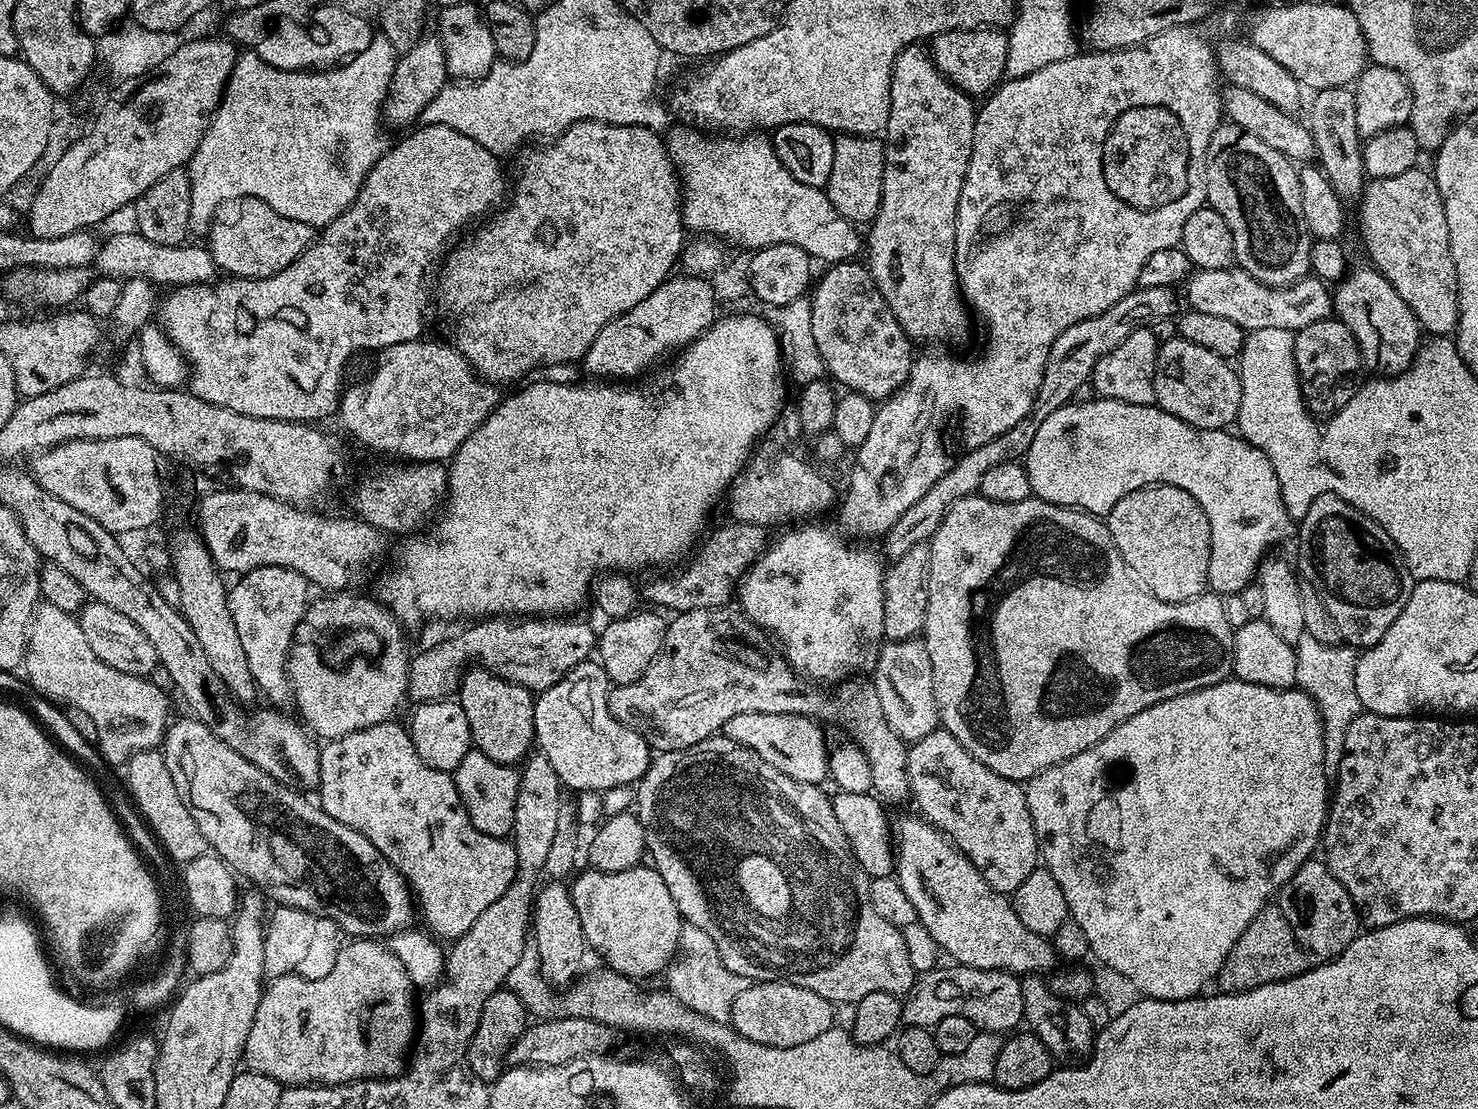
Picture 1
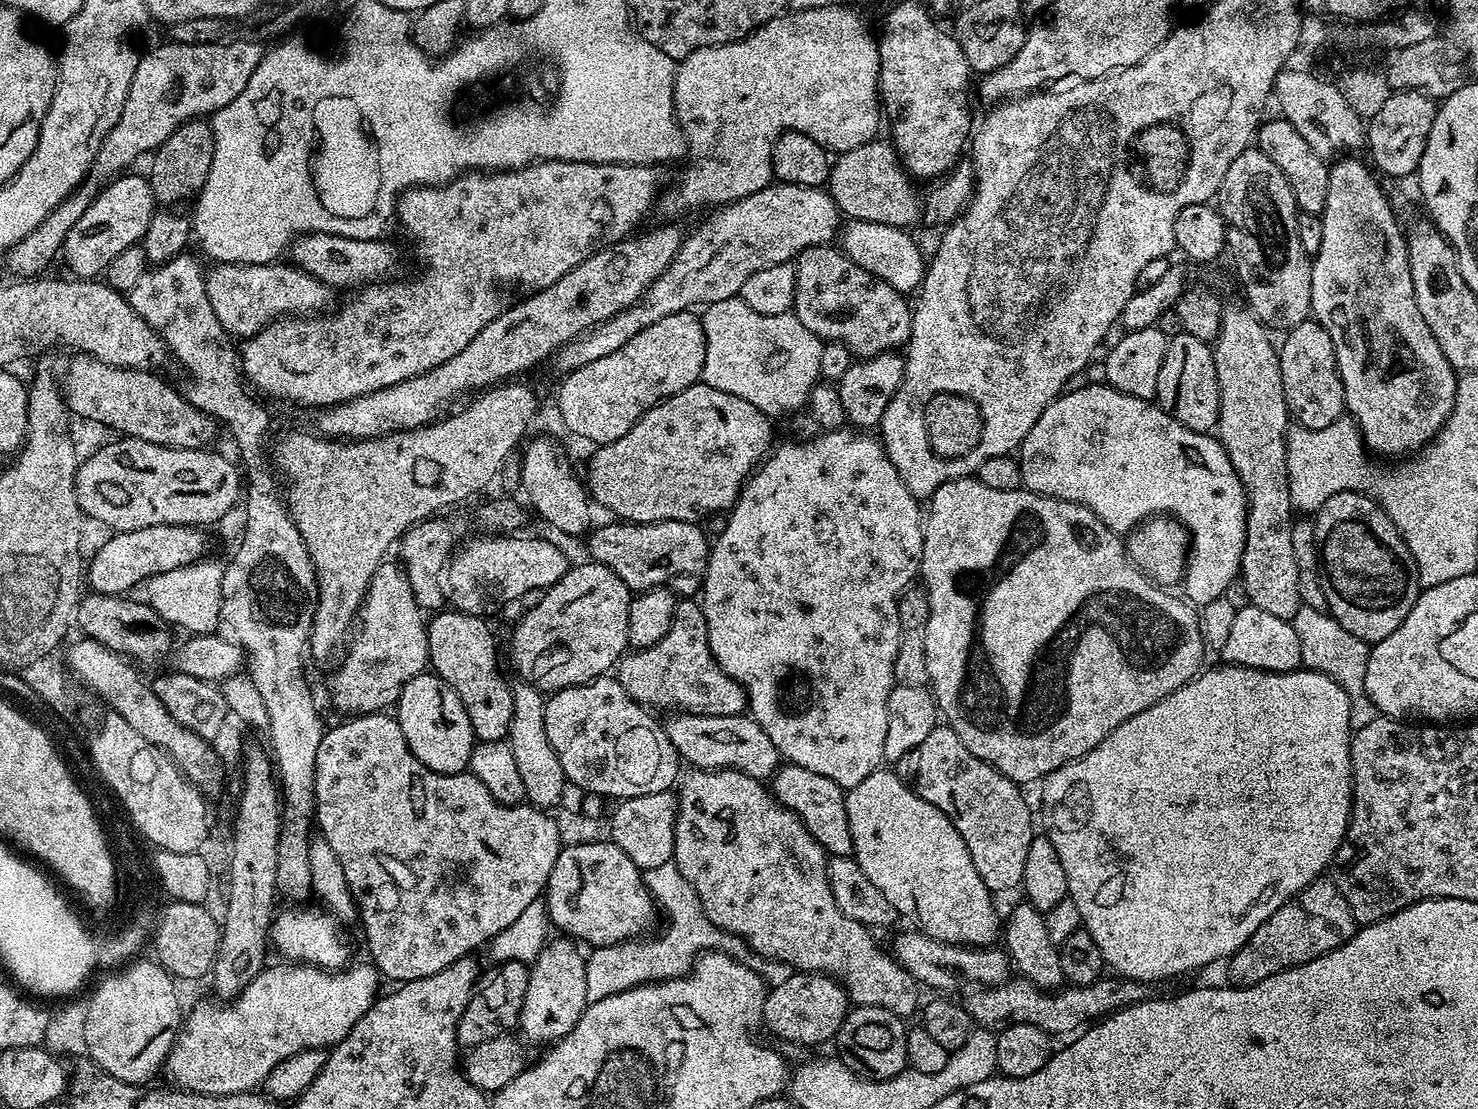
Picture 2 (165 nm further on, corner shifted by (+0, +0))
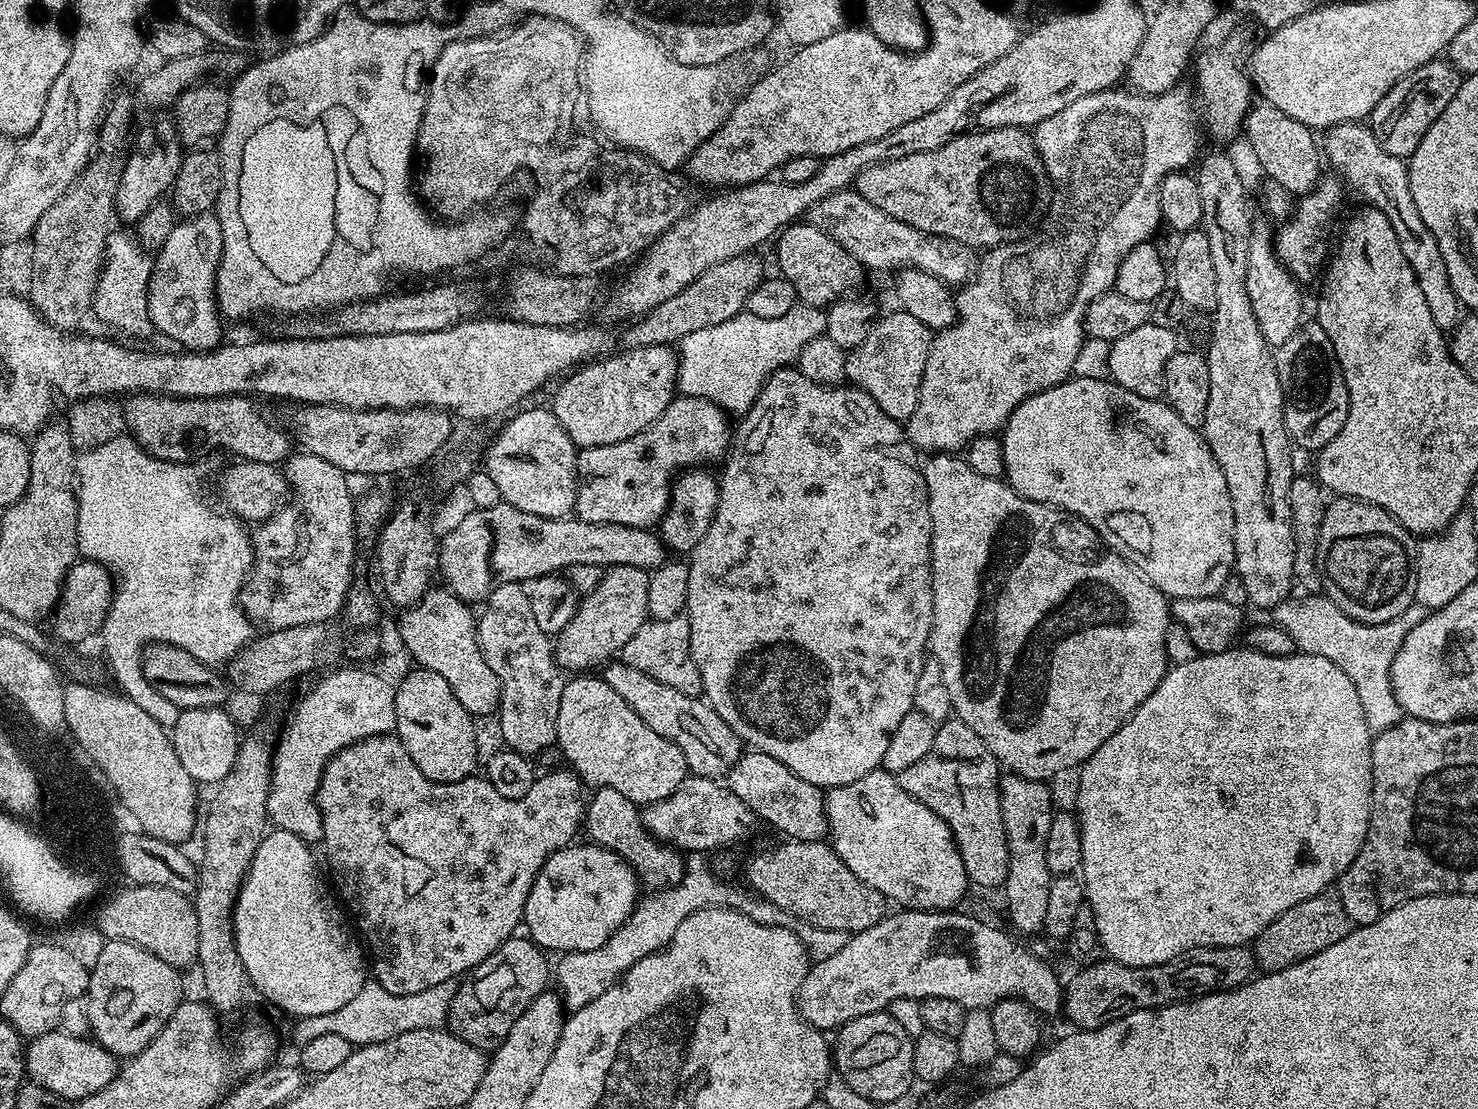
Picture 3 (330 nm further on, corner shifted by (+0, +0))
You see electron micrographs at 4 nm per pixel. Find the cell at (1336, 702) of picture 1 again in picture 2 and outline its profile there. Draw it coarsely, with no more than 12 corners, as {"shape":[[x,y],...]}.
{"shape":[[1301,604],[1301,665],[1334,678],[1353,729],[1377,720],[1366,694],[1370,645]]}

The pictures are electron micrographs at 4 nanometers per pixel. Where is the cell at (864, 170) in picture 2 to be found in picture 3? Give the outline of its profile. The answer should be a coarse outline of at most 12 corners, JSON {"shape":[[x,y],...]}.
{"shape":[[985,128],[862,170],[882,214],[973,250],[1054,189],[1031,135]]}

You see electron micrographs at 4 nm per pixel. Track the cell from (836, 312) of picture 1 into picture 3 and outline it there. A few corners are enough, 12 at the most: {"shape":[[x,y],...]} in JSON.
{"shape":[[810,222],[775,237],[797,301],[827,309],[866,275]]}

